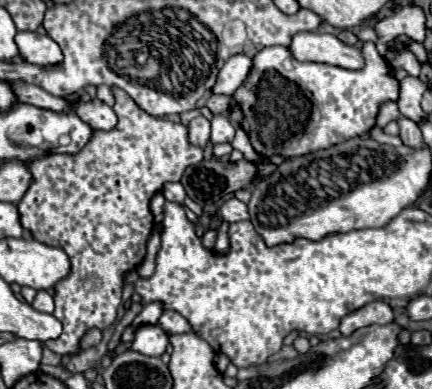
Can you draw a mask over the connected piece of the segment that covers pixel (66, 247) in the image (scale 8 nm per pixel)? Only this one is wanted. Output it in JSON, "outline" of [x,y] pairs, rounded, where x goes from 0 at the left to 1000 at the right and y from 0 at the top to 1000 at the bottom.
{"outline":[[[259,226],[259,237],[269,252],[264,288],[273,298],[273,324],[255,339],[222,334],[208,355],[208,370],[199,370],[199,380],[190,380],[181,401],[125,396],[65,422],[79,468],[65,483],[60,504],[42,519],[42,540],[51,545],[51,581],[79,607],[79,617],[125,638],[144,638],[167,674],[162,710],[144,720],[144,730],[134,730],[125,761],[125,812],[144,828],[148,853],[134,874],[106,884],[120,905],[139,915],[185,910],[185,874],[208,843],[245,848],[255,833],[264,833],[269,797],[282,781],[287,710],[292,699],[315,694],[338,658],[343,607],[356,581],[347,509],[375,483],[380,468],[412,468],[435,427],[468,411],[468,380],[449,380],[435,365],[435,329],[426,319],[356,303],[329,288],[292,247],[292,237],[273,226]]]}

